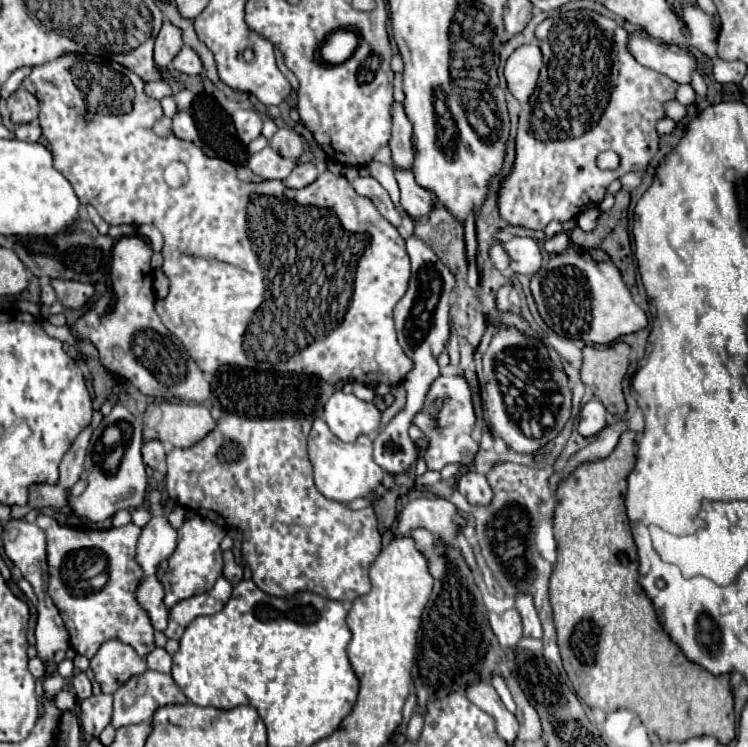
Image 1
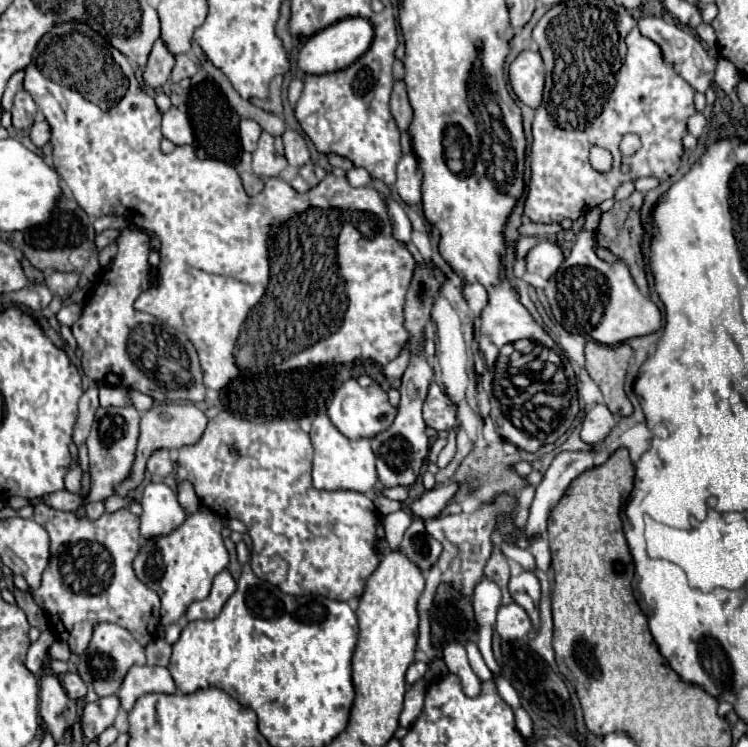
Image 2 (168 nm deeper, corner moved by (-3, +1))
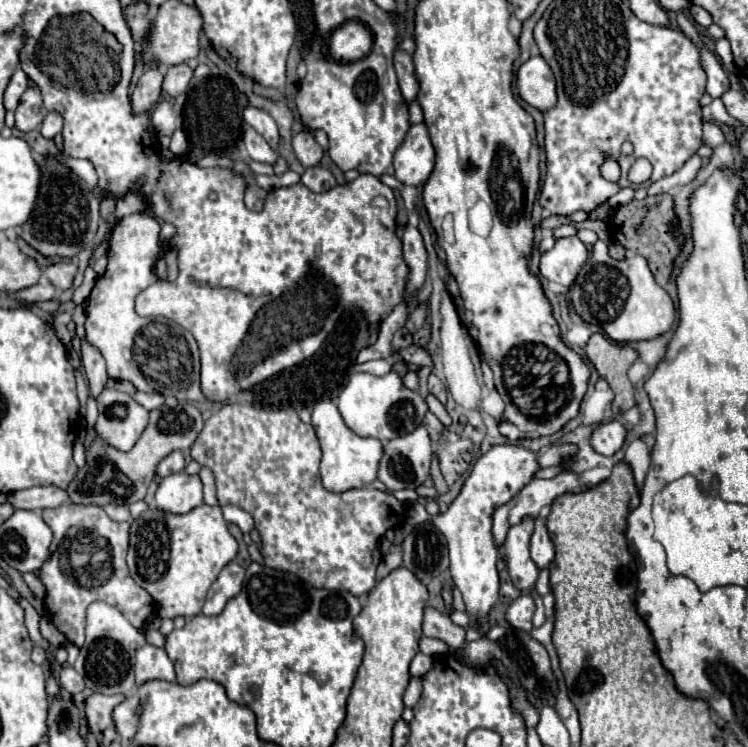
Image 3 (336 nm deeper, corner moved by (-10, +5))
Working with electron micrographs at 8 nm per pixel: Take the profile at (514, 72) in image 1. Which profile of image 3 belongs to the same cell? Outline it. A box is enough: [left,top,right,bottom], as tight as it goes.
[516,54,556,112]

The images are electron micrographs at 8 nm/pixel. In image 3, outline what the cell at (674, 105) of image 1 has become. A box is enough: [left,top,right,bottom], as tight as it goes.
[702,122,724,148]

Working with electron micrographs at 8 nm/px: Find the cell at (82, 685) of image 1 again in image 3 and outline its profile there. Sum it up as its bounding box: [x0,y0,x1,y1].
[60,666,84,694]

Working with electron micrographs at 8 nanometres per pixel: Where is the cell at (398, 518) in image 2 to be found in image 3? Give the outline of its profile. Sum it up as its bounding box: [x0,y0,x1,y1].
[378,552,402,580]

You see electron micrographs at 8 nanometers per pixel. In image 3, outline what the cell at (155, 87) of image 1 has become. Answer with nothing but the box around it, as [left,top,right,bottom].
[150,100,182,136]

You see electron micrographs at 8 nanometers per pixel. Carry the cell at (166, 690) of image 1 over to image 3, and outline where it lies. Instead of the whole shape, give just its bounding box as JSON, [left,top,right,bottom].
[136,646,176,686]

